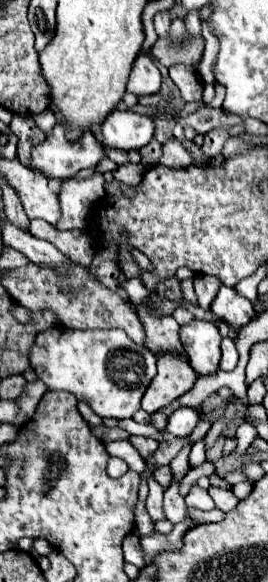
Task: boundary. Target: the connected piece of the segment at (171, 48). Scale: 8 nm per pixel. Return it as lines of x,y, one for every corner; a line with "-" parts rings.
173,20
169,34
173,34
173,38
169,38
169,42
157,40
153,44
153,48
151,48
153,58
159,60
167,68
173,64
179,64
179,62
193,66
203,54
203,40
191,36
187,32
183,20

